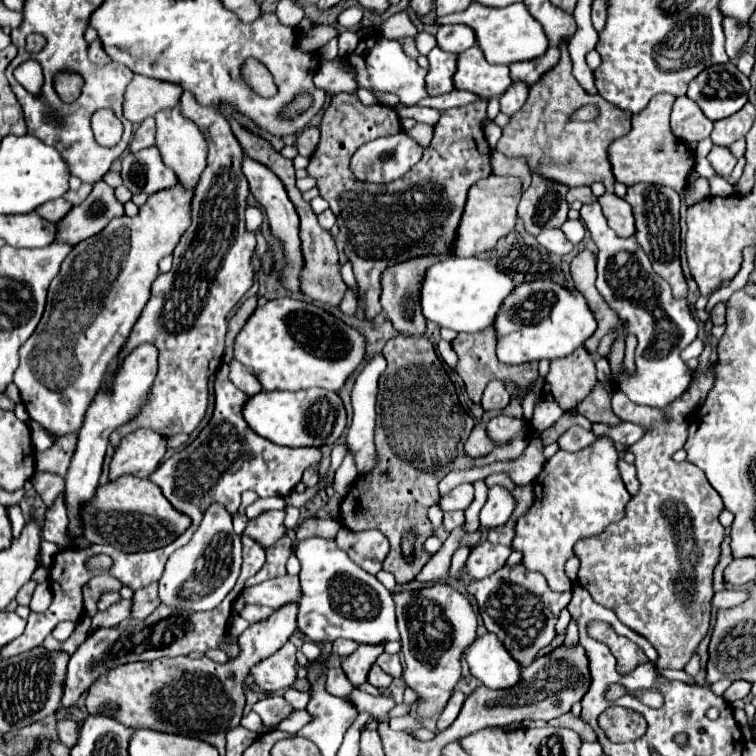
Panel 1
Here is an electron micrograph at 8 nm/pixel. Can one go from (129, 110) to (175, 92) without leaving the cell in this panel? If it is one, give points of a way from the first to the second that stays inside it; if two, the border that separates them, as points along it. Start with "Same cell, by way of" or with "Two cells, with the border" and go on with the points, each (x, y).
Same cell, by way of (158, 93)

